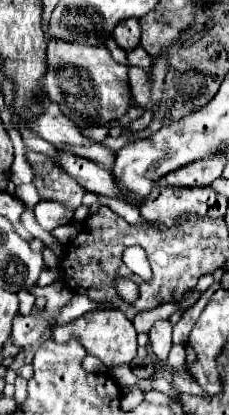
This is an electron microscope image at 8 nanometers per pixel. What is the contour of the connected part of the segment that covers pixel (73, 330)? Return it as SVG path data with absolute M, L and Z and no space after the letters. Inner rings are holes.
M119 310L85 312L81 318L69 322L65 326L55 326L53 338L57 344L65 344L71 340L81 342L81 346L87 350L87 354L99 358L105 368L129 364L137 356L137 332L135 332L133 324L127 320L127 316Z

